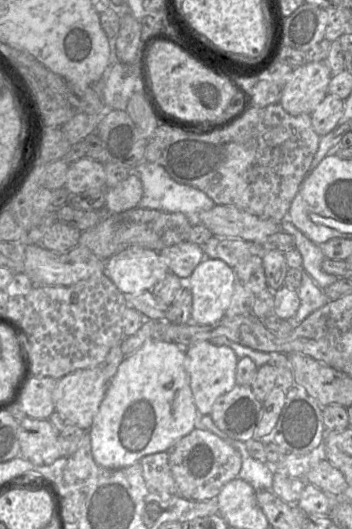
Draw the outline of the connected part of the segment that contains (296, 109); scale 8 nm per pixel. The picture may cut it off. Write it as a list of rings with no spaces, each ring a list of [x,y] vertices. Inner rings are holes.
[[[308,62],[294,68],[290,79],[282,86],[279,104],[290,115],[311,115],[328,94],[328,84],[332,73],[324,62]]]

